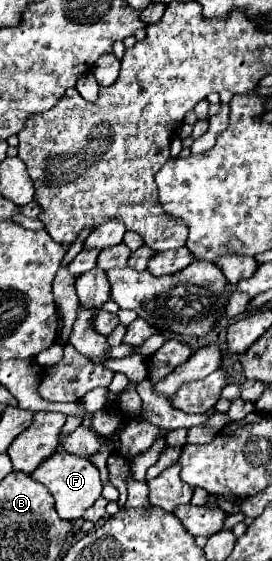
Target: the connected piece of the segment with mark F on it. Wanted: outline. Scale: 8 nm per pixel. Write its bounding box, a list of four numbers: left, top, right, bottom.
[32,452,102,520]

